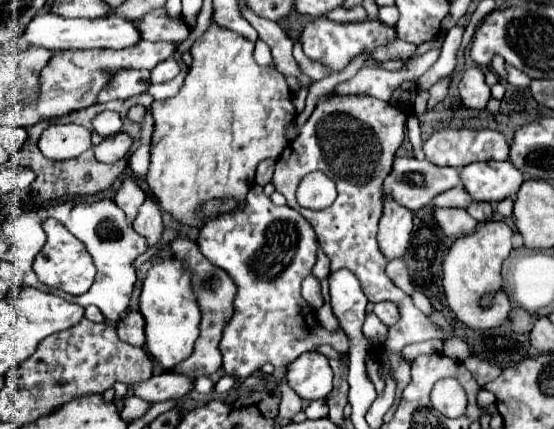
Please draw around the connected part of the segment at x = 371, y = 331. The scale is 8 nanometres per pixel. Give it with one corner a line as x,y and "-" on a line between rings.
366,312
366,320
362,326
362,332
366,334
366,338
378,338
378,340
386,340
388,334
388,326
384,326
376,314

